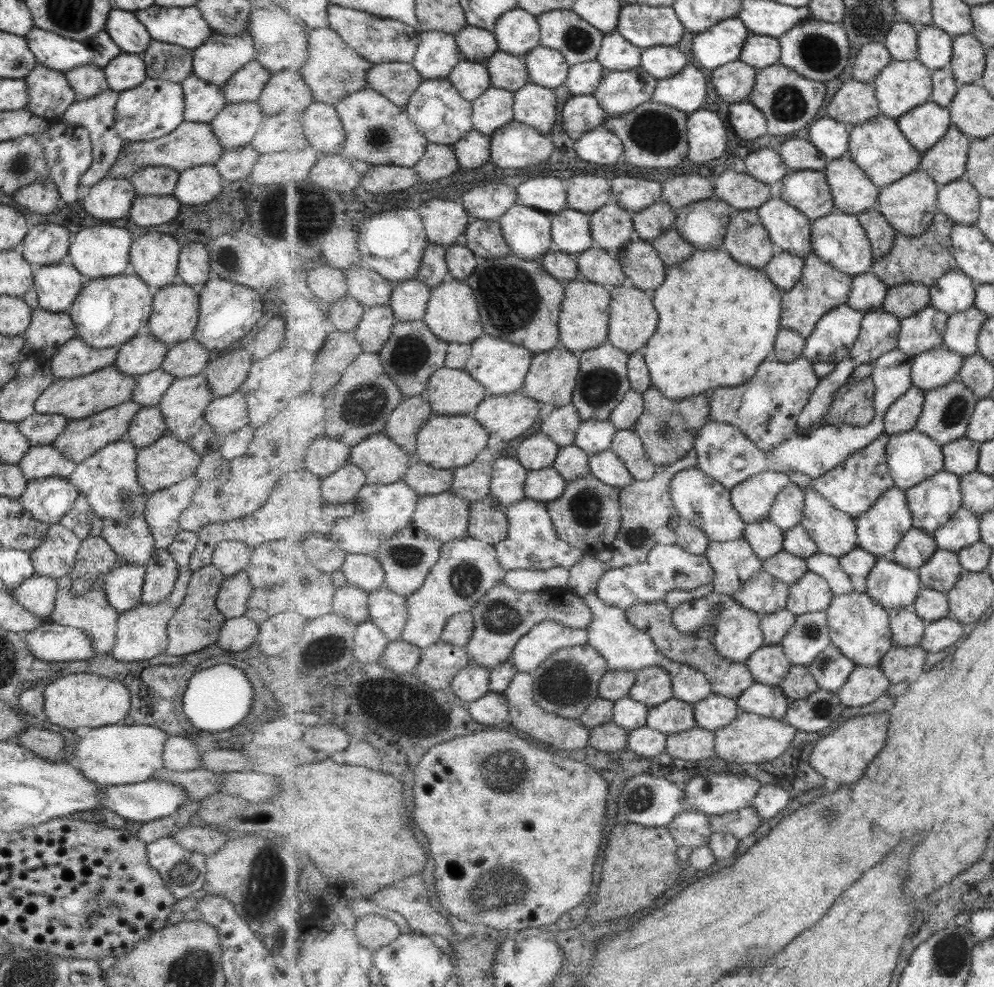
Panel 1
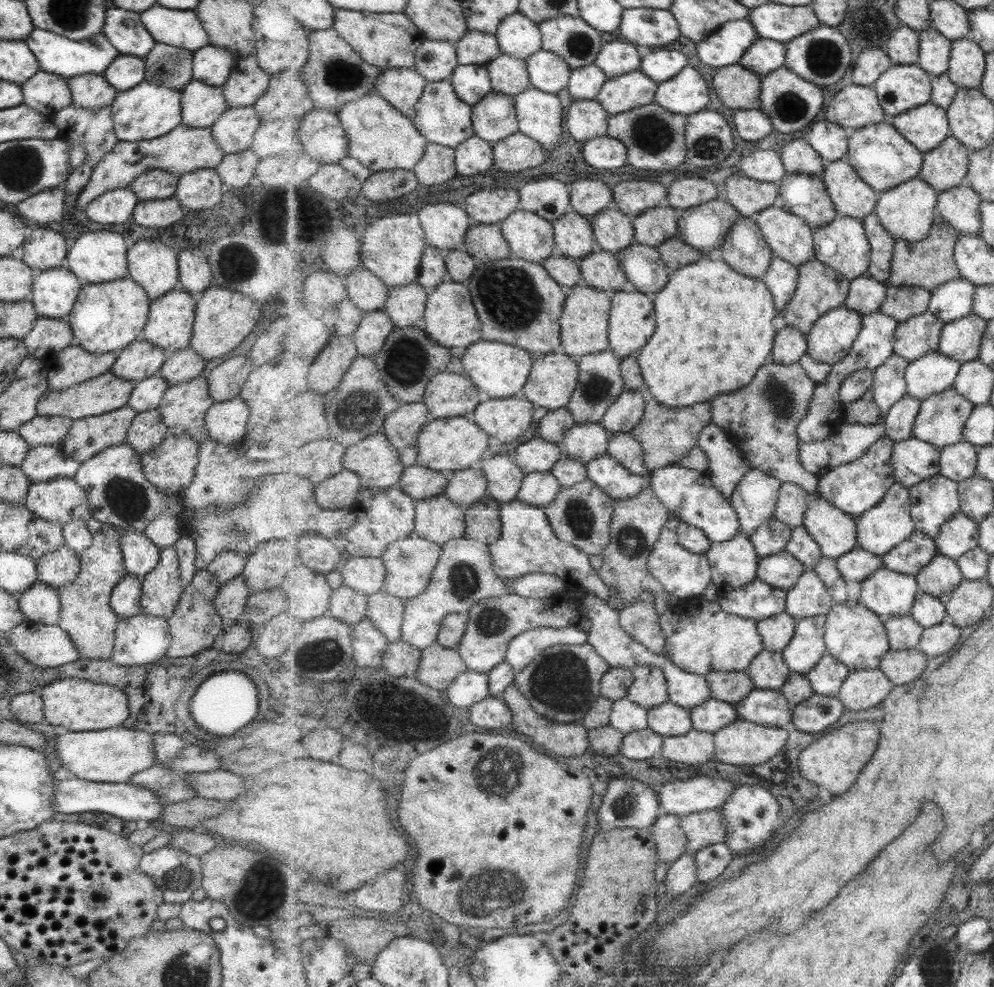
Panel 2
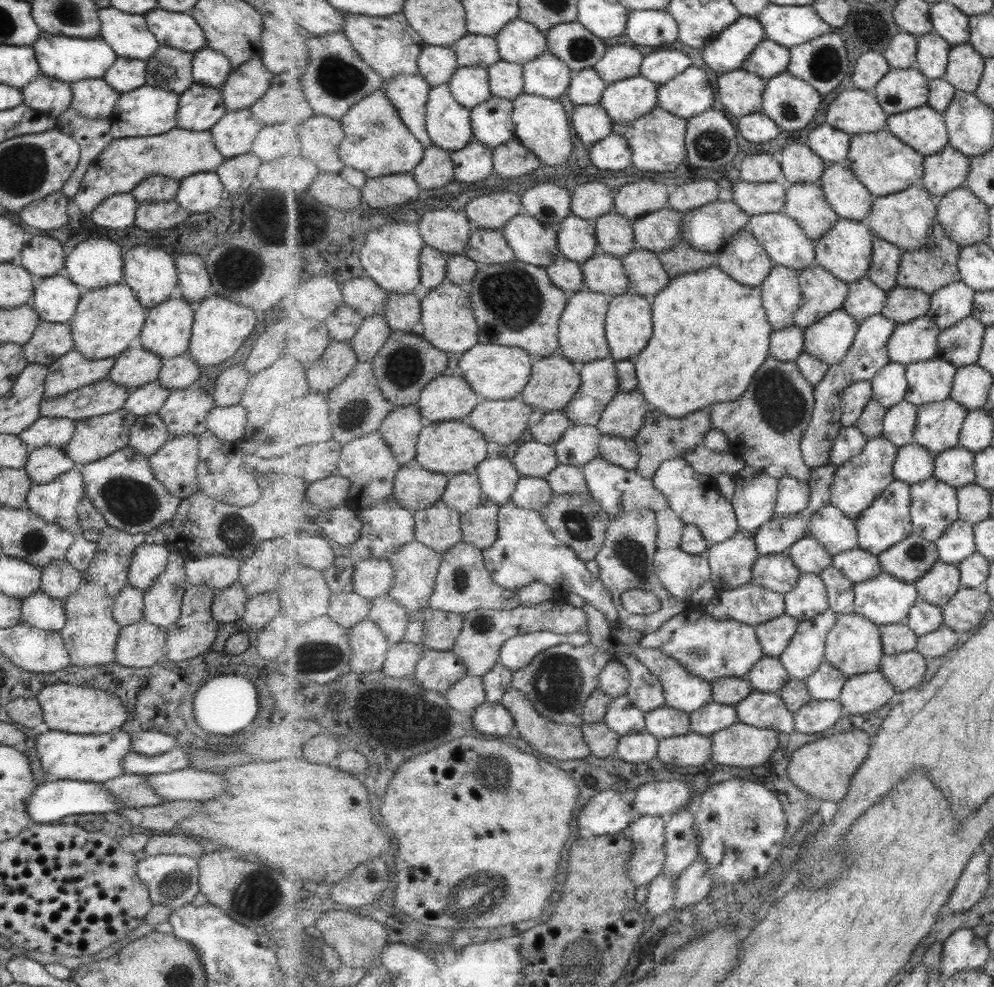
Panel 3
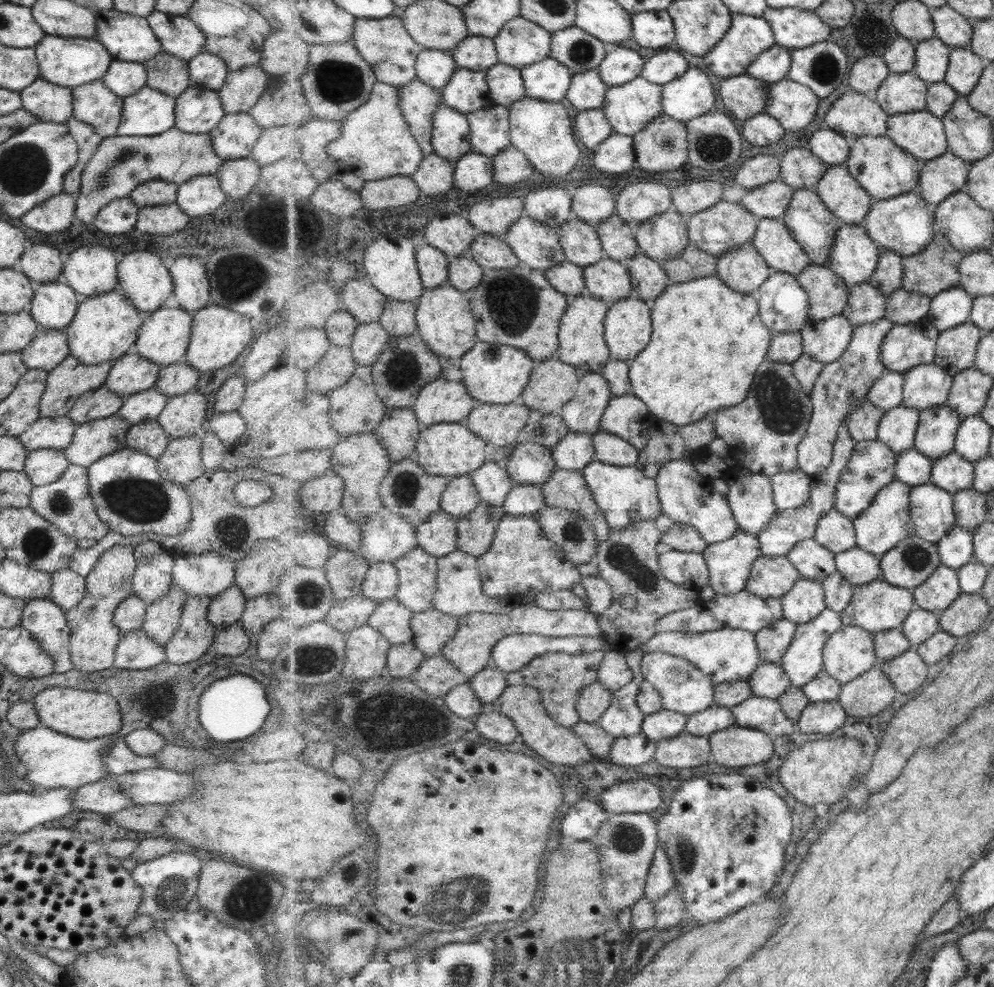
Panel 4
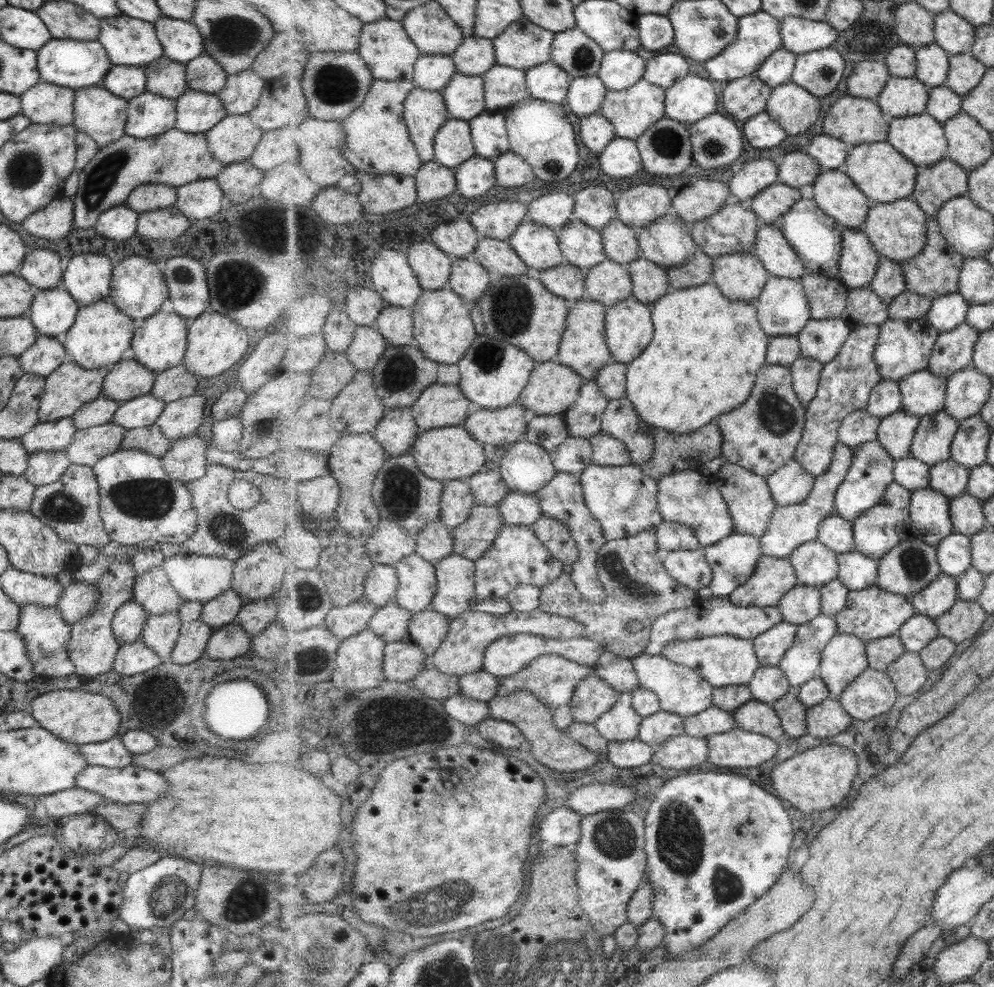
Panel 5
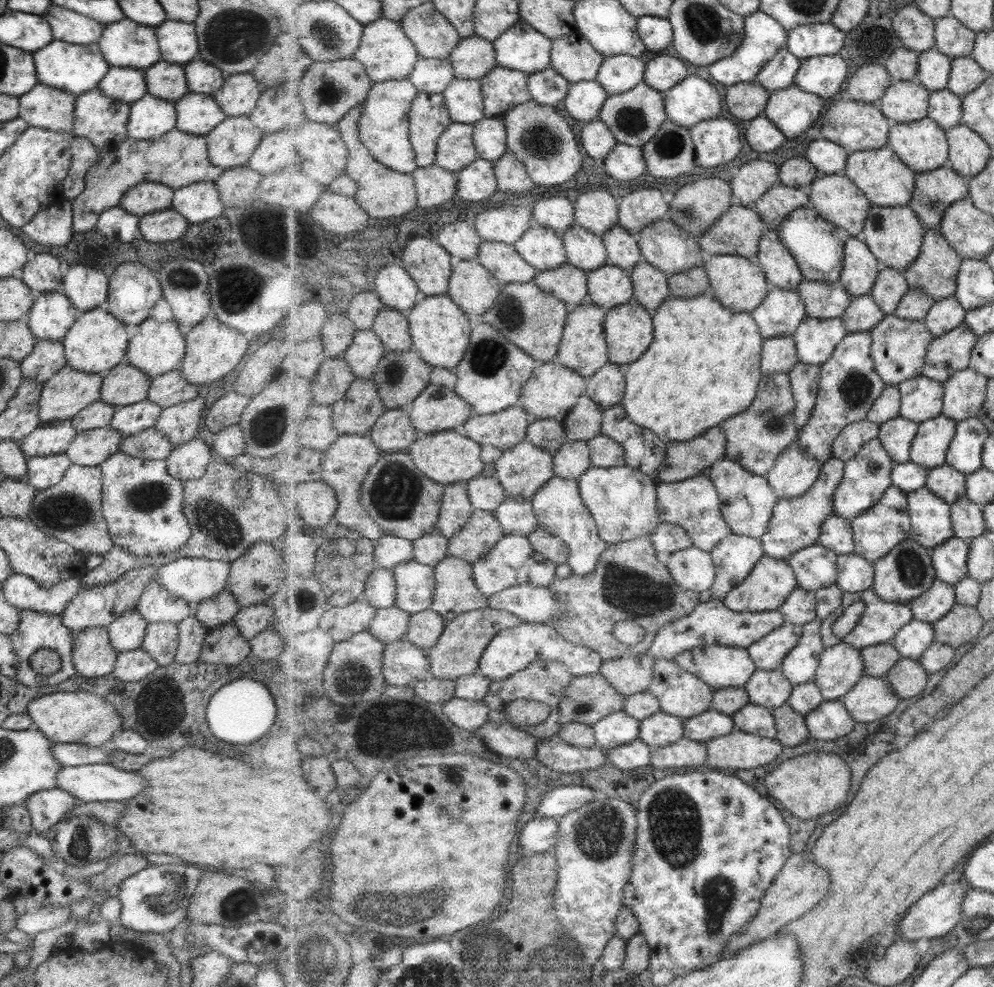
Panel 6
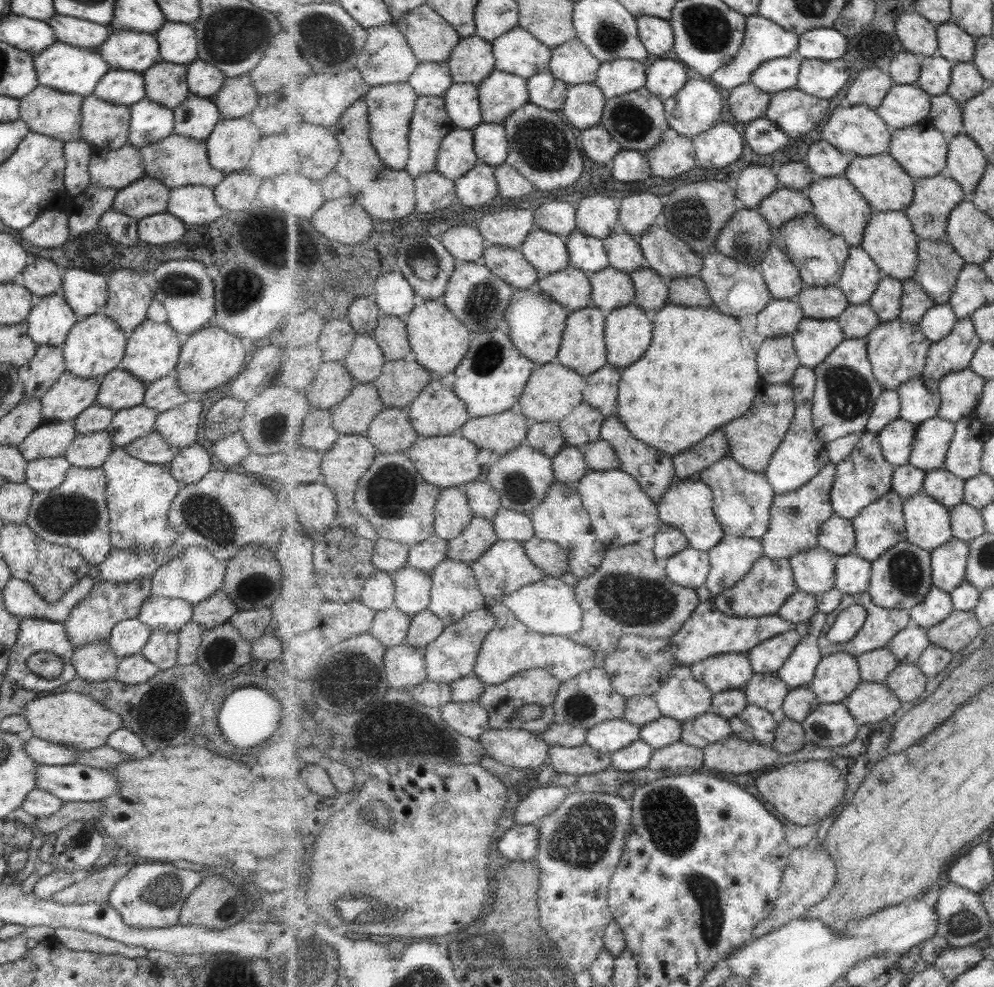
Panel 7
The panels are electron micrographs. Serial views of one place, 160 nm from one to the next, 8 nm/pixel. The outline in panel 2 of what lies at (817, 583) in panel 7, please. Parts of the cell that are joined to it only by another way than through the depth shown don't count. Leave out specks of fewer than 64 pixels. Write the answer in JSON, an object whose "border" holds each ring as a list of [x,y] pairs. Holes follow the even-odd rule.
{"border":[[[805,525],[792,529],[792,539],[788,542],[786,550],[796,556],[807,570],[813,570],[824,557],[821,545]]]}

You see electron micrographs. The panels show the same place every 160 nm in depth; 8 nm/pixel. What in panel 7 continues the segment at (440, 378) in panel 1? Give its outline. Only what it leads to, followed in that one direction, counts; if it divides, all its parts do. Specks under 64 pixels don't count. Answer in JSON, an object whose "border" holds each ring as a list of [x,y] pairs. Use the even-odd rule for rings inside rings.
{"border":[[[433,381],[408,408],[420,437],[452,436],[471,418],[467,404],[439,381]]]}

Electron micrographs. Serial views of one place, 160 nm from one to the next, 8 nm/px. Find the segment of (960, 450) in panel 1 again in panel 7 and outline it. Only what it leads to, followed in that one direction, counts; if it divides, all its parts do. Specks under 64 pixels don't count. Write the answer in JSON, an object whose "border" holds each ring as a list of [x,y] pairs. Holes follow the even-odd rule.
{"border":[[[941,468],[928,472],[924,482],[923,492],[935,501],[948,506],[948,508],[964,503],[964,490],[966,479]]]}

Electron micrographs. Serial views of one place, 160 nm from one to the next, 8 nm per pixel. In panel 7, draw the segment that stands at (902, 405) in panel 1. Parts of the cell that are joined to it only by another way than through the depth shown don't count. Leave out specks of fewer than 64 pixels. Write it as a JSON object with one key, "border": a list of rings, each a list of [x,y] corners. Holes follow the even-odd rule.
{"border":[[[899,418],[877,434],[884,451],[884,457],[891,464],[901,466],[910,463],[917,430],[917,424]]]}

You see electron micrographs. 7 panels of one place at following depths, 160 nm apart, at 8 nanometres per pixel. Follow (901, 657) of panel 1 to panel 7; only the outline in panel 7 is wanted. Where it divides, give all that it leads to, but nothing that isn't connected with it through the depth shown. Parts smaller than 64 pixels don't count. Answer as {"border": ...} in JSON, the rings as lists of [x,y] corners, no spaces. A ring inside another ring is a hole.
{"border":[[[900,663],[885,683],[902,702],[913,702],[925,692],[928,678],[917,663]]]}

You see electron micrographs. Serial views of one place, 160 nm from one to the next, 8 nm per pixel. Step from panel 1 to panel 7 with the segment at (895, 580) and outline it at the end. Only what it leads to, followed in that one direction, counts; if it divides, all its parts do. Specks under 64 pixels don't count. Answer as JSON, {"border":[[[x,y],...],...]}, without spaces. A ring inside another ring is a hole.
{"border":[[[869,591],[858,595],[846,594],[843,597],[841,604],[833,612],[828,614],[828,623],[825,625],[823,634],[820,636],[820,650],[824,656],[829,656],[830,654],[839,652],[847,652],[858,657],[860,654],[865,652],[886,648],[892,642],[892,638],[900,630],[903,630],[911,625],[913,625],[913,620],[911,612],[908,609],[883,608],[881,605],[875,604],[872,601],[872,596],[869,594]],[[852,604],[864,604],[866,606],[868,609],[867,620],[865,621],[863,628],[853,637],[853,640],[842,644],[834,644],[828,639],[827,634],[829,630],[831,630],[831,627],[835,624],[839,614]]]}

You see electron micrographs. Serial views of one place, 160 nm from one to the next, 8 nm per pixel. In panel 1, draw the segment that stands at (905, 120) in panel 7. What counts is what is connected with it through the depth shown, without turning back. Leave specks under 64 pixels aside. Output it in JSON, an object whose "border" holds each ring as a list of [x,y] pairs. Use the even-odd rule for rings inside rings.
{"border":[[[918,58],[905,61],[893,60],[873,82],[882,113],[898,120],[909,111],[928,103],[934,91],[933,75],[935,71],[936,69],[927,68]]]}

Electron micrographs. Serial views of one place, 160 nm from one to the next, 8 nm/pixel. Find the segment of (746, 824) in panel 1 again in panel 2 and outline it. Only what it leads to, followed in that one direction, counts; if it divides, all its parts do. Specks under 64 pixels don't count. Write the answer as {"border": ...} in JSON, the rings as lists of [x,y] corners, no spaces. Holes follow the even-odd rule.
{"border":[[[720,809],[680,815],[680,825],[688,836],[689,848],[685,849],[687,855],[696,855],[709,845],[724,842],[728,833]]]}

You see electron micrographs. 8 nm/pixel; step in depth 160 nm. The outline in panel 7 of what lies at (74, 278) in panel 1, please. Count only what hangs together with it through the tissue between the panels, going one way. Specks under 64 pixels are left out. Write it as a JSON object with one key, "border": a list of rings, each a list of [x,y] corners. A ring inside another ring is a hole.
{"border":[[[60,292],[43,296],[34,300],[26,316],[27,336],[36,345],[61,347],[76,321]]]}

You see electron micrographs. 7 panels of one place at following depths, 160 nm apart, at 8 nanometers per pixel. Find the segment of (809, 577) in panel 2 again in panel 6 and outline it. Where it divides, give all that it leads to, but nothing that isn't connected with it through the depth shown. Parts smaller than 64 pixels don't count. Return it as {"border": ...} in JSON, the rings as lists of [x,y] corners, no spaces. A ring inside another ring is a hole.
{"border":[[[798,586],[779,608],[779,612],[789,623],[804,625],[813,622],[818,617],[816,591]]]}

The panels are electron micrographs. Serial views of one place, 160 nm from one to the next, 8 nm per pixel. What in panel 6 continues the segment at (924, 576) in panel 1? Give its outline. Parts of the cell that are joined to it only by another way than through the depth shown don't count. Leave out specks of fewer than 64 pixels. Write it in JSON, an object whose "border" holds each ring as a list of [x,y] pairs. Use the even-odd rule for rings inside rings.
{"border":[[[936,579],[934,585],[924,595],[916,598],[909,605],[915,619],[932,624],[943,619],[957,603],[954,585]]]}

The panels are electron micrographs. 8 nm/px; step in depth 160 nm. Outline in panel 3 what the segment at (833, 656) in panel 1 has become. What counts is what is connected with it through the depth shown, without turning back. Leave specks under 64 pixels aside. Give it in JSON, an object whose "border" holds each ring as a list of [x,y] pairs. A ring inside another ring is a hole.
{"border":[[[825,660],[805,681],[813,699],[839,701],[848,676]]]}

